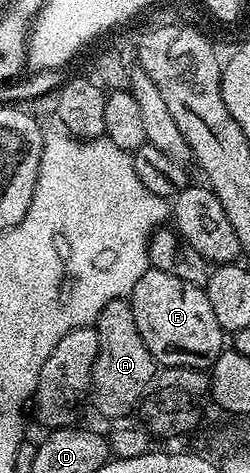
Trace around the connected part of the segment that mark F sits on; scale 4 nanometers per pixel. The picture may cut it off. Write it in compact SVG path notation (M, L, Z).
M150 268L136 282L128 299L136 318L136 330L140 330L144 346L148 346L159 365L208 370L224 350L224 333L220 322L216 322L216 314L212 314L205 287Z

